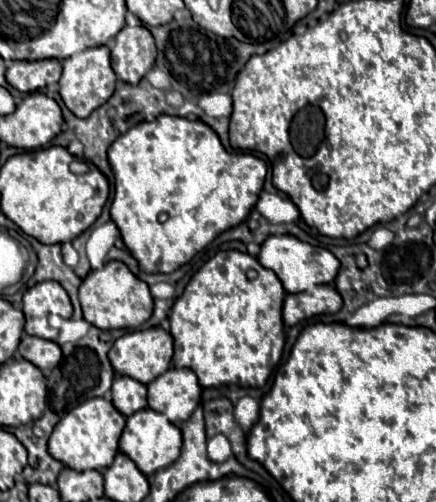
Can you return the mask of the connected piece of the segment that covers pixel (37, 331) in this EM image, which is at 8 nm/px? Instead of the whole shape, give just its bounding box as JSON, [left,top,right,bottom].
[23,280,73,342]

